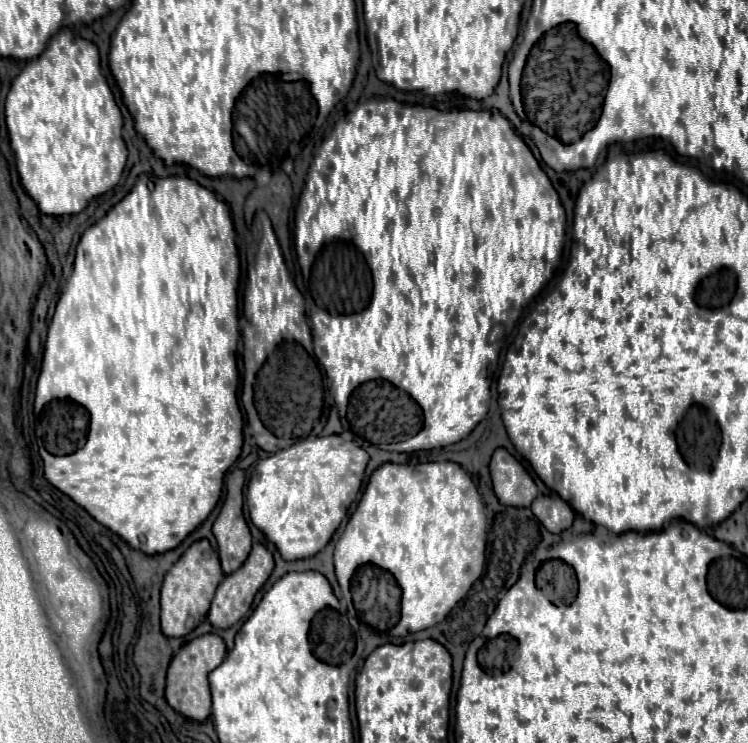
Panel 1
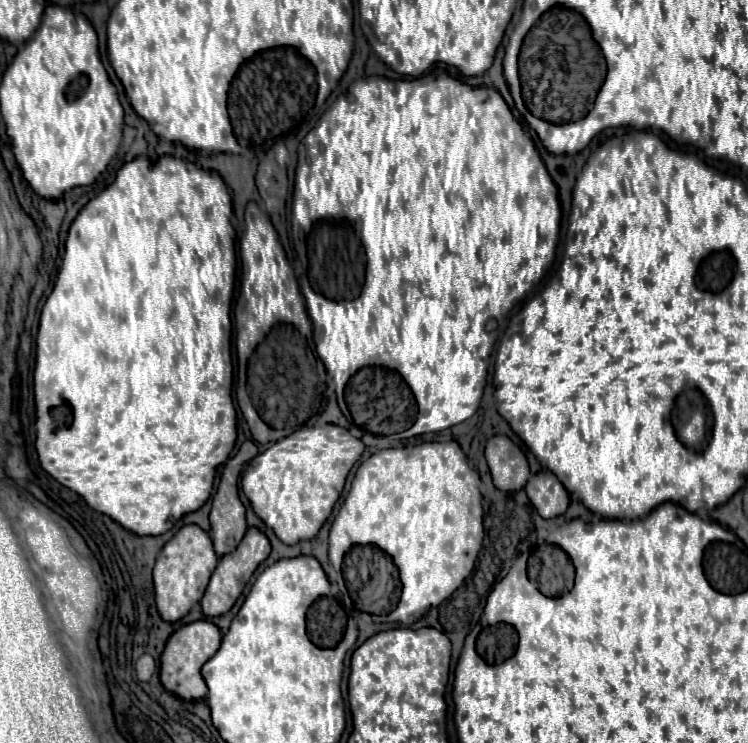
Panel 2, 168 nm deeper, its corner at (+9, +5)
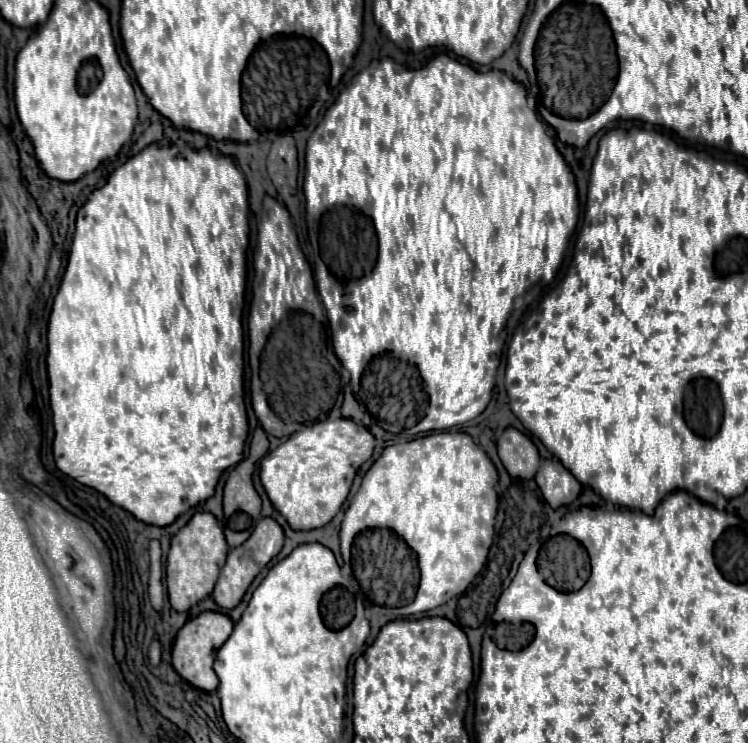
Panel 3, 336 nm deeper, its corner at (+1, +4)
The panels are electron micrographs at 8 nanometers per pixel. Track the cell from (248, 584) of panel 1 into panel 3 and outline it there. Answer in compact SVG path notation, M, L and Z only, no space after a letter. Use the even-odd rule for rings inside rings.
M270 517L260 519L260 523L256 525L256 529L254 529L254 533L250 535L250 539L248 539L246 543L242 543L240 547L230 549L228 559L226 559L226 565L224 565L222 571L220 571L218 583L216 583L214 593L212 593L212 599L216 601L216 605L222 607L222 609L234 609L234 607L242 601L242 597L244 597L246 589L250 587L250 583L254 581L254 577L270 563L270 559L272 559L274 555L280 553L282 545L284 545L282 527L280 527L274 519L270 519Z

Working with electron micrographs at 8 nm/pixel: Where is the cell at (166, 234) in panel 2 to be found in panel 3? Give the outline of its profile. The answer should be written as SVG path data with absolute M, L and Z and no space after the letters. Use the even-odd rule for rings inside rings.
M150 145L146 149L142 149L136 157L128 159L124 165L120 165L108 179L108 183L102 189L96 189L86 205L78 211L78 219L76 219L76 231L74 231L74 241L72 241L72 249L70 249L70 259L66 265L66 273L62 277L60 283L60 291L54 299L52 305L52 313L50 313L48 321L48 352L46 355L46 363L48 369L49 380L49 395L50 407L52 409L52 421L54 421L54 443L52 443L52 455L56 461L56 467L76 479L78 483L96 489L98 493L102 493L108 501L112 501L114 505L122 507L124 511L132 513L138 521L144 521L148 525L156 525L156 527L168 527L172 525L180 515L184 515L186 511L190 511L192 507L204 503L206 499L210 499L214 495L214 487L218 483L220 476L230 465L236 465L242 461L244 457L244 443L248 437L248 421L246 421L246 407L244 407L244 389L242 389L242 377L244 377L244 341L242 341L242 307L244 307L244 286L246 283L246 249L249 244L249 218L254 215L249 207L248 202L248 187L244 181L242 171L234 165L234 161L230 157L224 155L212 155L208 149L202 151L194 151L190 147L160 147L160 145Z

